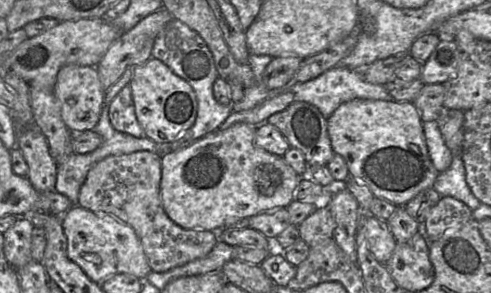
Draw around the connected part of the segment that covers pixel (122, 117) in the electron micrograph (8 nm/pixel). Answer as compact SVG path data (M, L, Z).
M126 85L110 103L109 119L114 129L119 132L137 138L146 137L136 118L130 85Z

